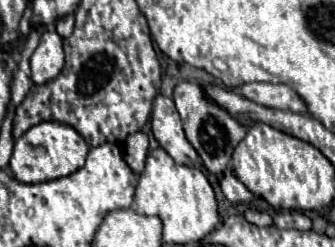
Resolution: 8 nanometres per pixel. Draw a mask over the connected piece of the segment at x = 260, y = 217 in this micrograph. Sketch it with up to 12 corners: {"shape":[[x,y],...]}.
{"shape":[[248,209],[248,223],[258,227],[272,225],[272,217],[265,211]]}

